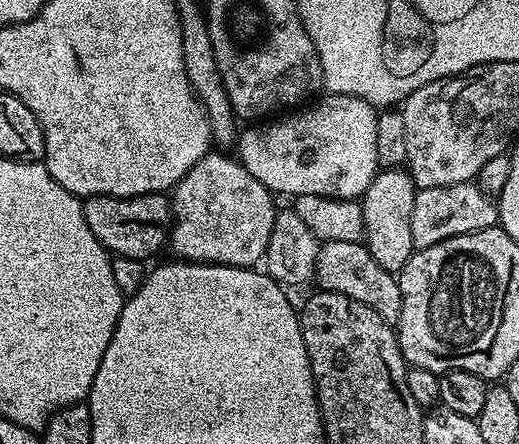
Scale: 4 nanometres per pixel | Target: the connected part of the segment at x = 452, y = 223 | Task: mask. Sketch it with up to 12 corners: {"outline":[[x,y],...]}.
{"outline":[[474,182],[418,190],[412,244],[499,225],[498,203]]}

